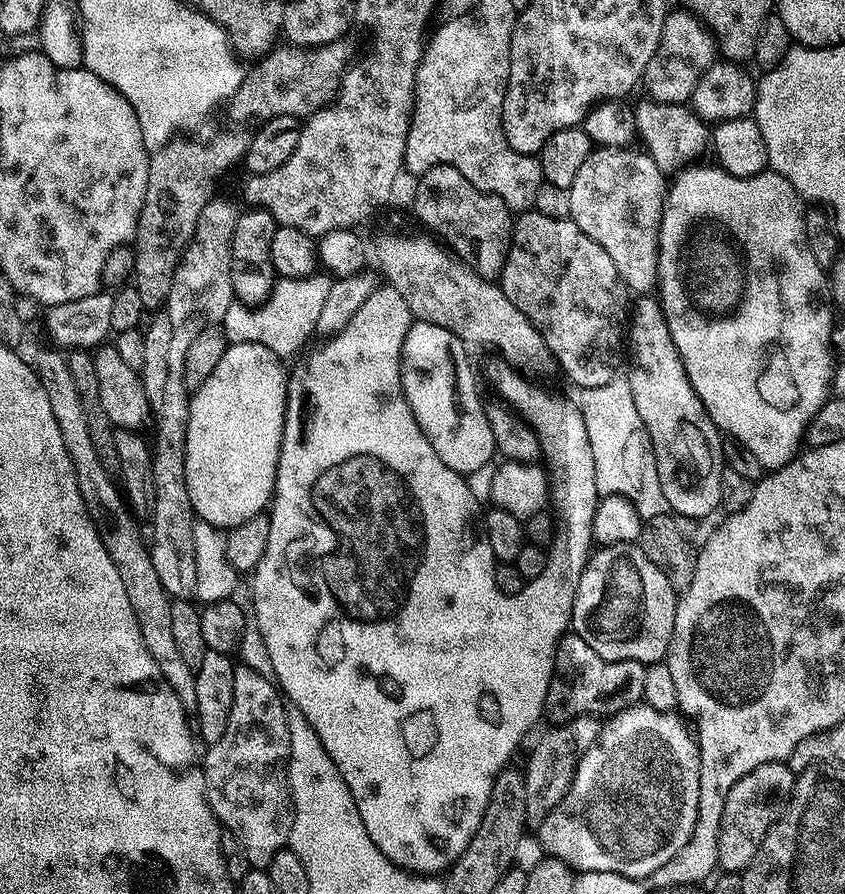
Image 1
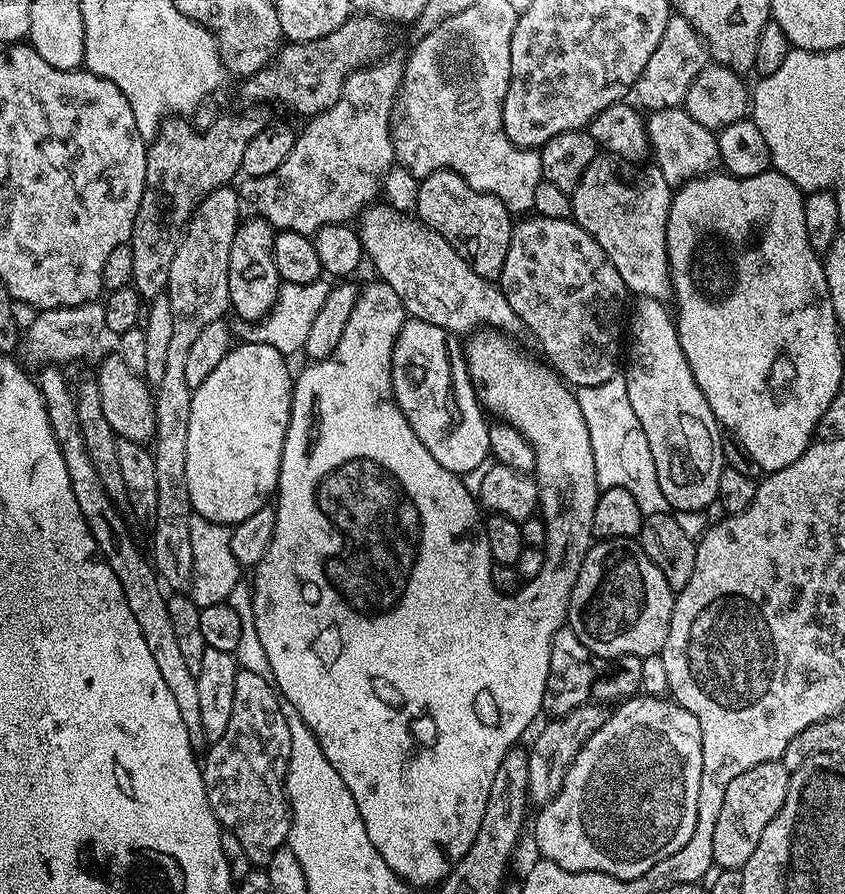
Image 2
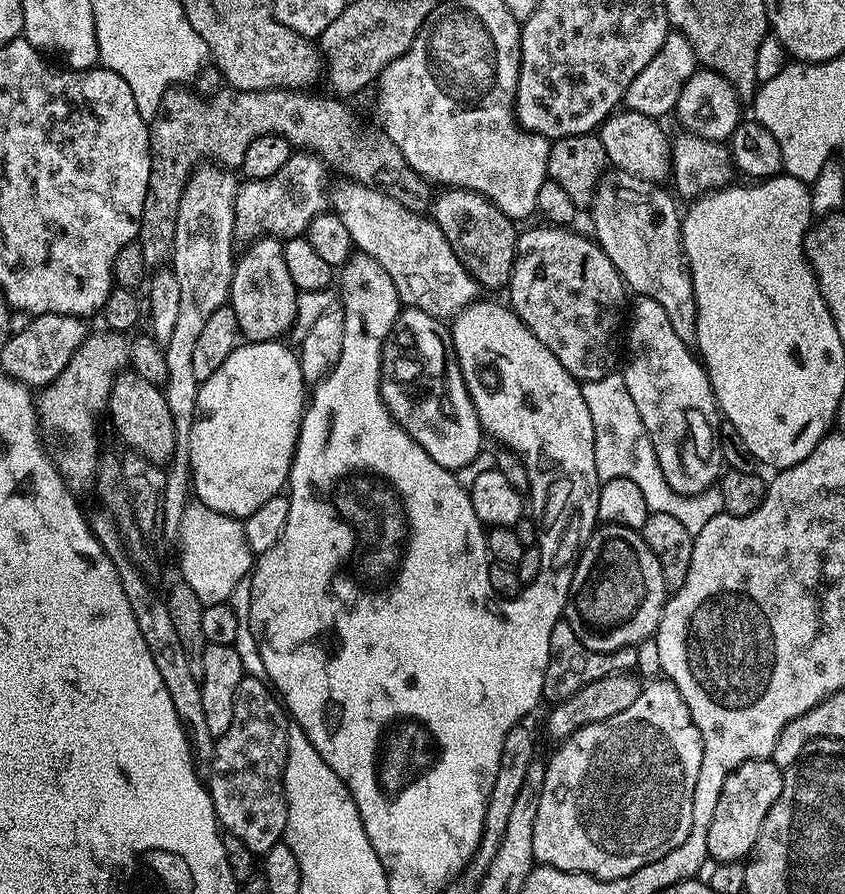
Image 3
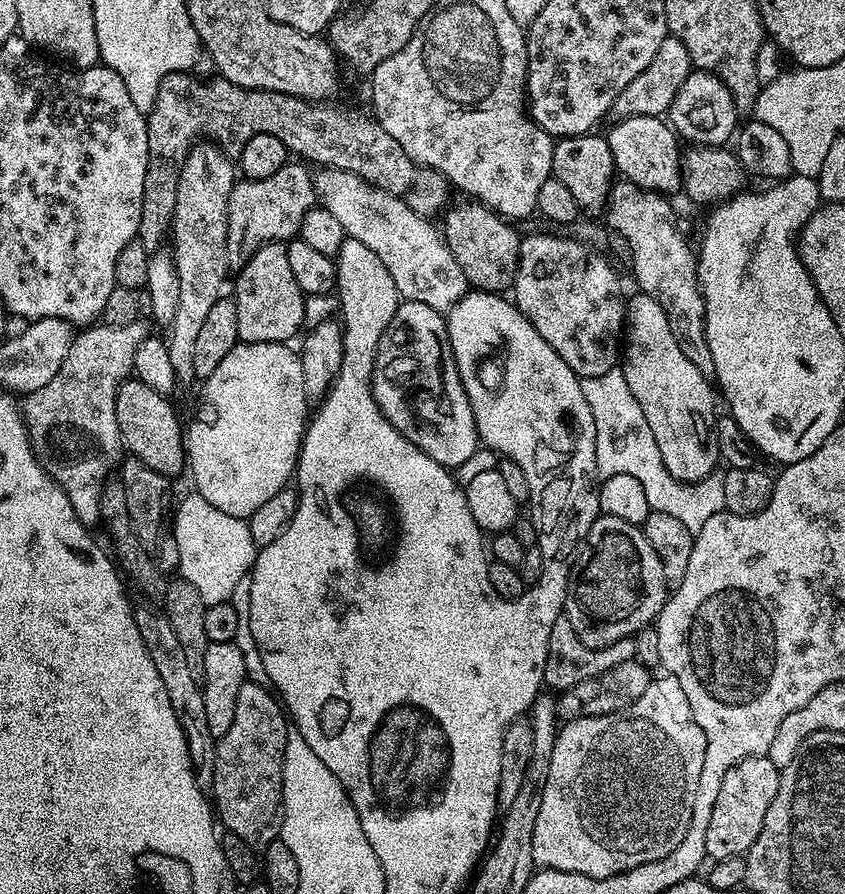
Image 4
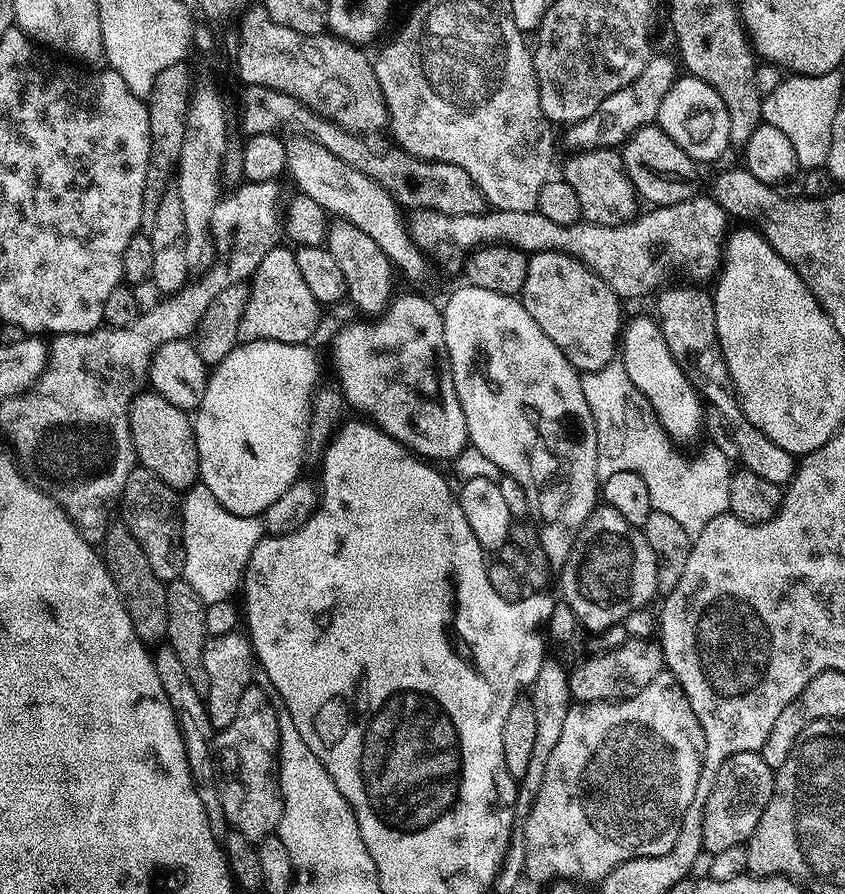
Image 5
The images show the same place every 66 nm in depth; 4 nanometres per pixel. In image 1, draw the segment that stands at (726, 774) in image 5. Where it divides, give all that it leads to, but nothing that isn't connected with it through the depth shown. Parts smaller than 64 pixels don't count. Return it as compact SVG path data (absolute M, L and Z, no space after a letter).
M775 760L769 764L758 766L746 774L746 778L738 778L730 794L726 794L726 810L722 810L722 830L718 834L718 868L720 872L739 872L750 866L754 854L758 854L758 846L762 846L762 838L770 834L774 825L784 817L784 811L792 797L796 785L797 773L791 772L787 763Z

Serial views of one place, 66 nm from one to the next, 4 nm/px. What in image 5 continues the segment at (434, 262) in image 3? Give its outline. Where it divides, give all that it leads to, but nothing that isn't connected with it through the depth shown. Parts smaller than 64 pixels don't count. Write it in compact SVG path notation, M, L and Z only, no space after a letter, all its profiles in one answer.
M292 138L287 141L287 175L297 184L299 195L314 198L318 206L331 214L337 221L353 224L362 234L367 234L382 249L382 254L391 262L393 269L408 280L424 280L428 276L430 261L423 249L412 240L405 213L396 199L378 182L366 178L362 170L346 166L342 158L334 158L330 150L306 138Z

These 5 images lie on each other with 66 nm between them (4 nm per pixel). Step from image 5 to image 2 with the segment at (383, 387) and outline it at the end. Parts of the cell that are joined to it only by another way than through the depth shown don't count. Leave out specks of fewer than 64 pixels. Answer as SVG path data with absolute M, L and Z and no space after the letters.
M408 318L393 344L392 356L392 388L393 397L405 415L407 422L418 434L418 442L434 454L434 462L446 466L446 470L457 474L465 474L481 465L482 460L490 456L489 421L482 407L472 379L468 373L468 361L465 349L455 335L442 326L434 326L434 322L422 322Z

